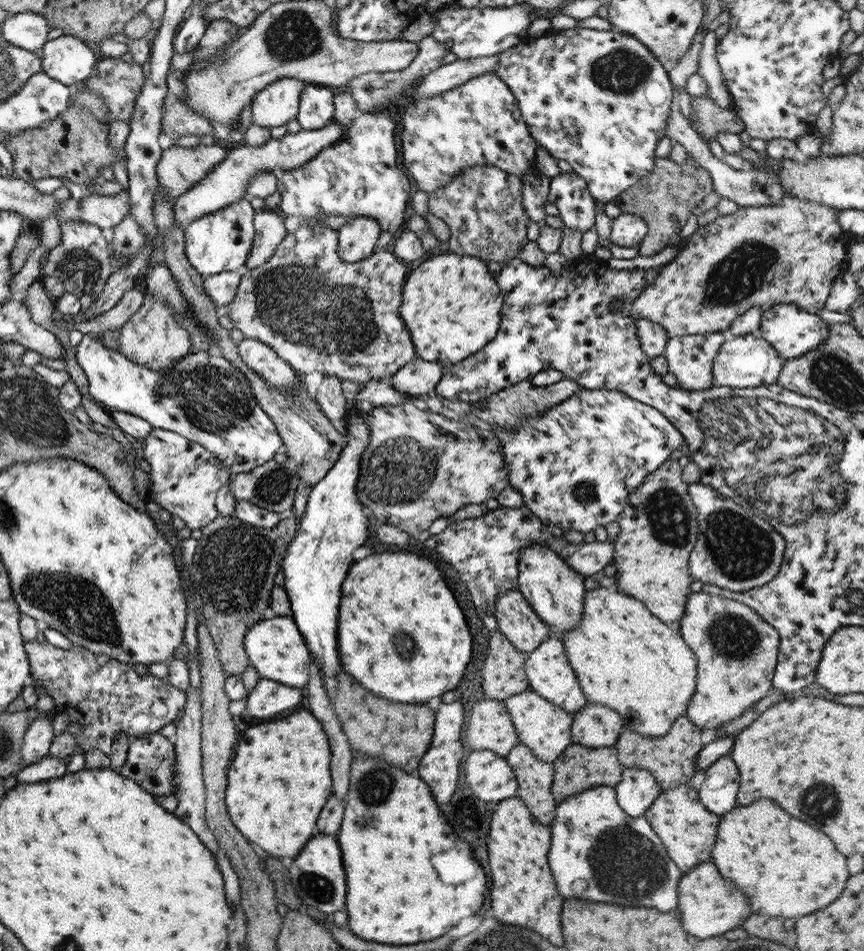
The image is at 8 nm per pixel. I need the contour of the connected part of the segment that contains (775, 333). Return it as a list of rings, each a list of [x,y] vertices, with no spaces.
[[[789,304],[773,305],[765,308],[760,318],[759,329],[756,336],[763,338],[771,345],[784,361],[790,358],[797,358],[808,350],[813,350],[827,339],[827,322],[823,322],[816,314],[809,314],[798,307]]]

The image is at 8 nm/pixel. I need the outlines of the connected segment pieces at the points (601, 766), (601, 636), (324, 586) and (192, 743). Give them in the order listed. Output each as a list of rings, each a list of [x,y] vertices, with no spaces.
[[[573,743],[567,746],[563,753],[559,754],[558,758],[555,758],[552,768],[554,774],[550,791],[555,804],[559,804],[558,802],[565,797],[589,787],[614,787],[619,783],[623,770],[623,766],[617,761],[615,747],[587,748]]]
[[[597,586],[586,590],[579,622],[562,634],[566,659],[587,701],[608,706],[621,718],[624,728],[646,737],[662,737],[670,724],[686,712],[695,688],[696,660],[675,626],[661,622],[642,602],[615,588]]]
[[[346,406],[344,422],[345,446],[323,478],[310,487],[305,511],[298,520],[299,525],[286,548],[280,568],[284,576],[282,587],[288,596],[291,617],[310,656],[317,661],[330,698],[335,684],[333,678],[340,668],[336,626],[341,583],[353,562],[351,552],[364,544],[369,524],[355,494],[360,458],[369,442],[367,419]]]
[[[191,686],[185,690],[185,704],[181,710],[179,717],[181,719],[175,720],[175,764],[176,775],[178,778],[179,793],[177,794],[177,808],[172,813],[175,818],[182,820],[195,836],[207,847],[208,852],[212,854],[215,862],[218,863],[218,844],[216,843],[213,833],[206,825],[206,818],[204,817],[204,786],[201,775],[201,752],[200,752],[200,695]]]

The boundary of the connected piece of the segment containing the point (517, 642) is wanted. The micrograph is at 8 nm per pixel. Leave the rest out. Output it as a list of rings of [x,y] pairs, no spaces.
[[[516,588],[496,596],[493,615],[498,631],[524,654],[551,637],[547,623],[535,614]]]

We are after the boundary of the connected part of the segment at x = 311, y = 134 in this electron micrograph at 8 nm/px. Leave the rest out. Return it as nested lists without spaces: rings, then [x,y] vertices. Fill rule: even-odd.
[[[334,119],[323,128],[317,130],[303,130],[287,132],[280,138],[270,138],[261,146],[250,147],[243,145],[240,148],[227,150],[225,158],[199,180],[187,192],[180,194],[172,203],[174,224],[185,228],[195,218],[201,218],[208,212],[215,212],[226,204],[233,204],[245,198],[245,189],[250,178],[259,170],[288,171],[303,166],[311,160],[321,148],[331,146],[339,140],[346,128],[340,126]]]

